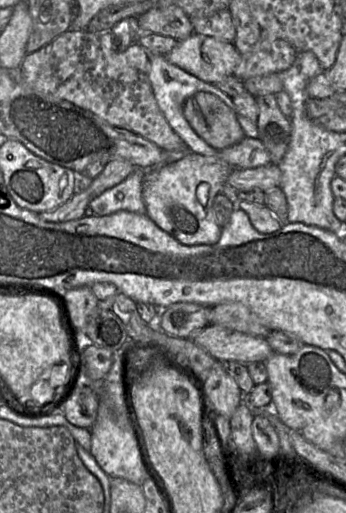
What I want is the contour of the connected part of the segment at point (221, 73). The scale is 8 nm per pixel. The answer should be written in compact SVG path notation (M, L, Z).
M195 32L165 56L172 64L214 85L234 75L241 60L233 43Z

